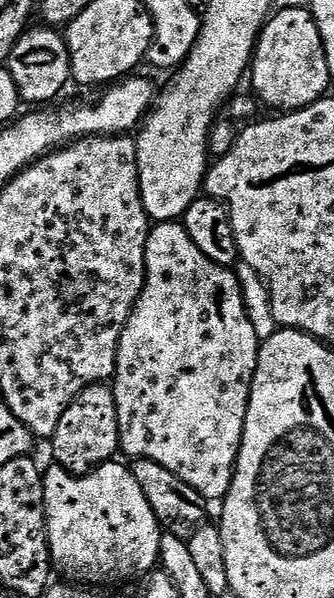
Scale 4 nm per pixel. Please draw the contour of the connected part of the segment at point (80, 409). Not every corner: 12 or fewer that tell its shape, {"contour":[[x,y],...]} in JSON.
{"contour":[[90,384],[59,418],[52,459],[74,474],[121,447],[115,394]]}

